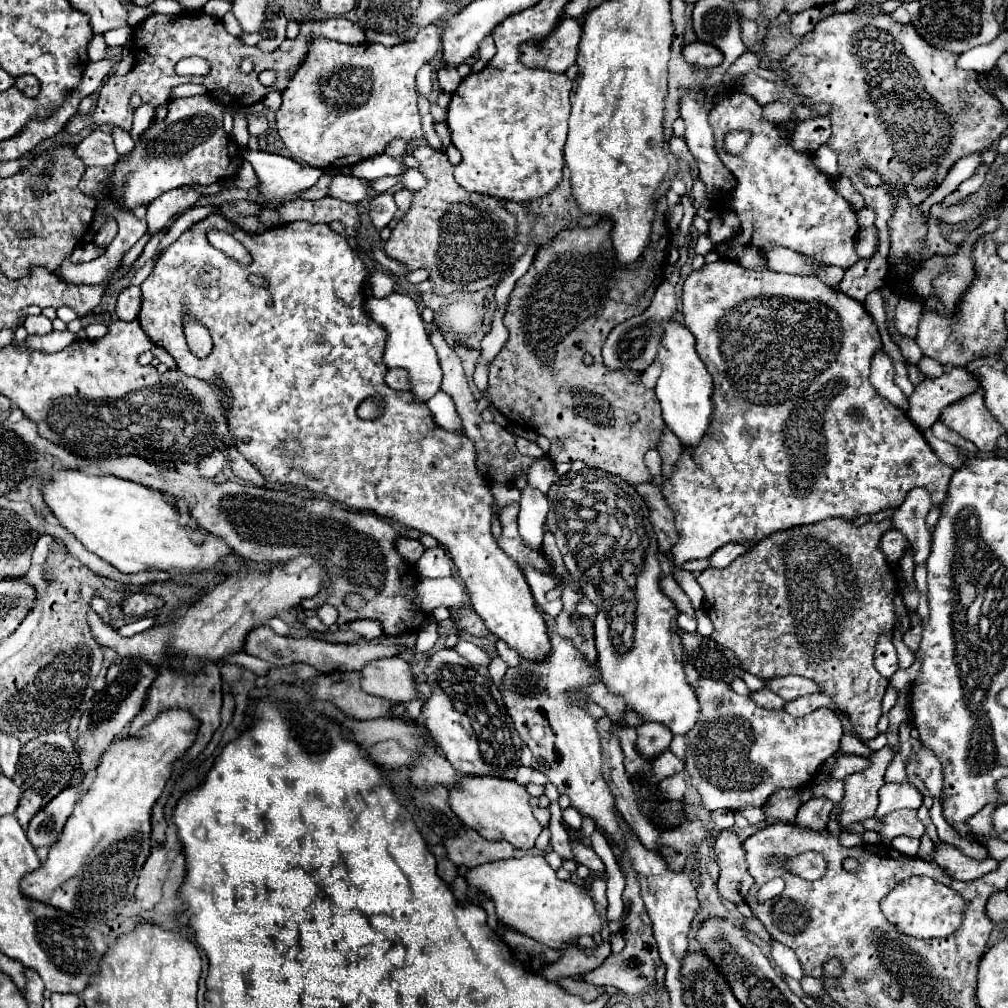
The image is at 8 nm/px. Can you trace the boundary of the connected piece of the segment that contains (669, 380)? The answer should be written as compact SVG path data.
M669 319L663 325L665 325L665 331L659 345L659 355L655 357L655 361L661 363L661 375L657 379L655 393L657 393L657 399L661 401L665 423L681 439L683 445L695 447L703 439L711 421L713 377L709 375L709 371L705 369L703 361L695 351L695 337L691 335L691 331L673 319Z

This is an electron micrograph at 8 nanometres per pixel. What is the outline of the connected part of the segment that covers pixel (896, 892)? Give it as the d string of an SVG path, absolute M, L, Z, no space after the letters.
M912 876L901 882L887 897L881 899L881 911L889 917L889 923L897 927L899 933L917 939L935 939L951 935L963 921L965 899L951 887L945 887L926 876Z

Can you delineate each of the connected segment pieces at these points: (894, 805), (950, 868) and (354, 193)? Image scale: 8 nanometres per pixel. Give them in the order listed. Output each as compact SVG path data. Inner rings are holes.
M887 783L879 791L879 807L875 817L885 817L897 809L919 809L923 805L923 793L913 783Z
M939 843L935 845L935 853L929 861L935 861L937 865L941 863L941 867L953 875L955 879L961 879L961 881L971 881L971 879L977 879L993 869L997 869L997 861L995 859L985 859L985 861L975 861L967 855L963 855L957 847L951 847L947 843Z
M335 175L329 189L327 197L335 197L347 203L359 203L369 197L369 187L365 181L351 177L351 175Z

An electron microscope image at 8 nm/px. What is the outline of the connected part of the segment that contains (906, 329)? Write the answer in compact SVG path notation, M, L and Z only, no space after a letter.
M918 301L916 304L897 304L895 309L895 327L901 335L913 337L917 333L919 315L923 311L923 304Z

